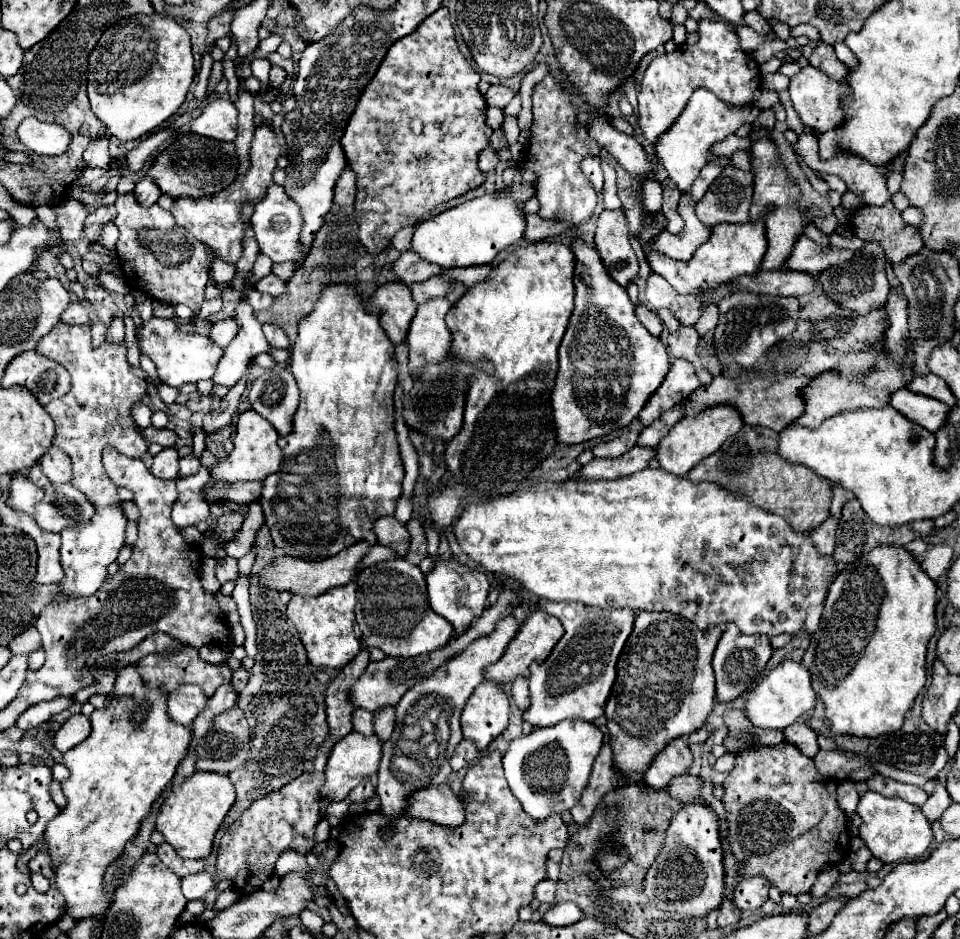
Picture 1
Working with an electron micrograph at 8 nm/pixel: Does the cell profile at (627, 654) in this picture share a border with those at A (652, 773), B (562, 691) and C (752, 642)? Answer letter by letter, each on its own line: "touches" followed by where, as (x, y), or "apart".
A: touches (661, 751)
B: touches (616, 663)
C: touches (711, 664)

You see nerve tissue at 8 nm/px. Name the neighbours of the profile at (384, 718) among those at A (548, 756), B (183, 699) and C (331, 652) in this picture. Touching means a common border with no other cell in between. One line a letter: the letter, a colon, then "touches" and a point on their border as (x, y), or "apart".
A: apart
B: apart
C: apart

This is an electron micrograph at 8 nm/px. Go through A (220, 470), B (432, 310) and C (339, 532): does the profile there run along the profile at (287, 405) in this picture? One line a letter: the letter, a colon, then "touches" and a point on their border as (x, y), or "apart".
A: touches (267, 421)
B: apart
C: touches (298, 399)

